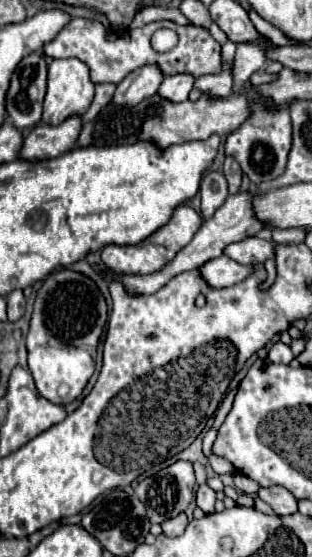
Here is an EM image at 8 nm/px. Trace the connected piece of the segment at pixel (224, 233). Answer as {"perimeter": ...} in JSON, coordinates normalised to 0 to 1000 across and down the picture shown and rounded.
{"perimeter":[[[766,346],[766,350],[734,350],[728,361],[689,379],[689,386],[651,400],[651,408],[625,418],[619,433],[580,447],[561,465],[548,472],[535,472],[516,487],[503,490],[484,490],[484,494],[381,494],[381,490],[362,490],[356,487],[356,497],[381,497],[394,504],[394,512],[407,515],[407,522],[420,526],[497,526],[510,522],[548,497],[561,497],[567,490],[587,490],[587,487],[612,487],[612,483],[638,483],[651,472],[689,465],[689,461],[708,461],[715,458],[715,447],[734,440],[734,436],[753,436],[753,433],[772,433],[785,425],[804,425],[817,418],[830,418],[837,411],[849,411],[856,400],[830,397],[817,390],[817,379],[811,379],[811,346]]]}

